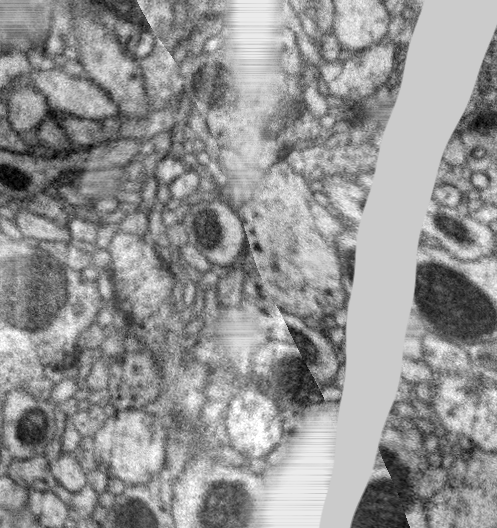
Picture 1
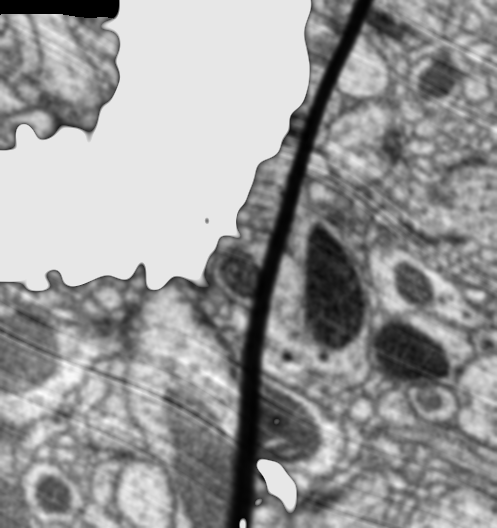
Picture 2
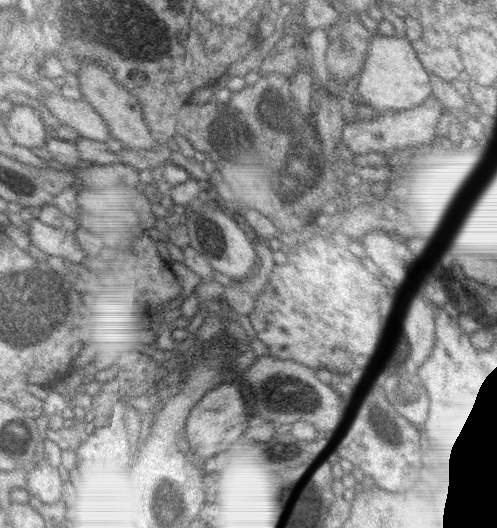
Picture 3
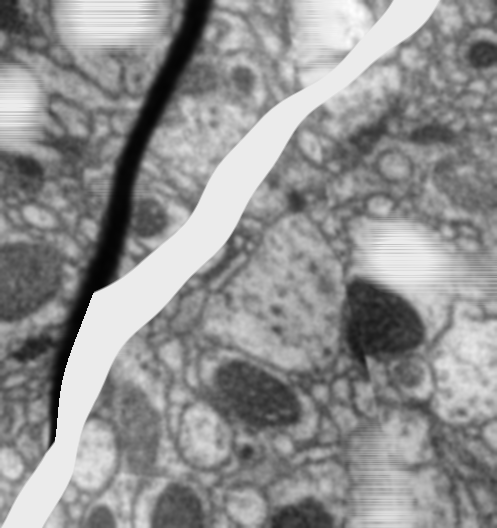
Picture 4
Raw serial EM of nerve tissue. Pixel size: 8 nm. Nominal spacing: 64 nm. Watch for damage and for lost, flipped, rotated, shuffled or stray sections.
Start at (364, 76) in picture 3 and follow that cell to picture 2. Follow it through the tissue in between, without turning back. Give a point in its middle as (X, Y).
(360, 73)

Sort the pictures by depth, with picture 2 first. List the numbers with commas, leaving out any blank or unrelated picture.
2, 4, 1, 3

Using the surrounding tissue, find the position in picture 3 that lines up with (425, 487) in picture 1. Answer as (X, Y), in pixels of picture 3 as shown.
(333, 519)

